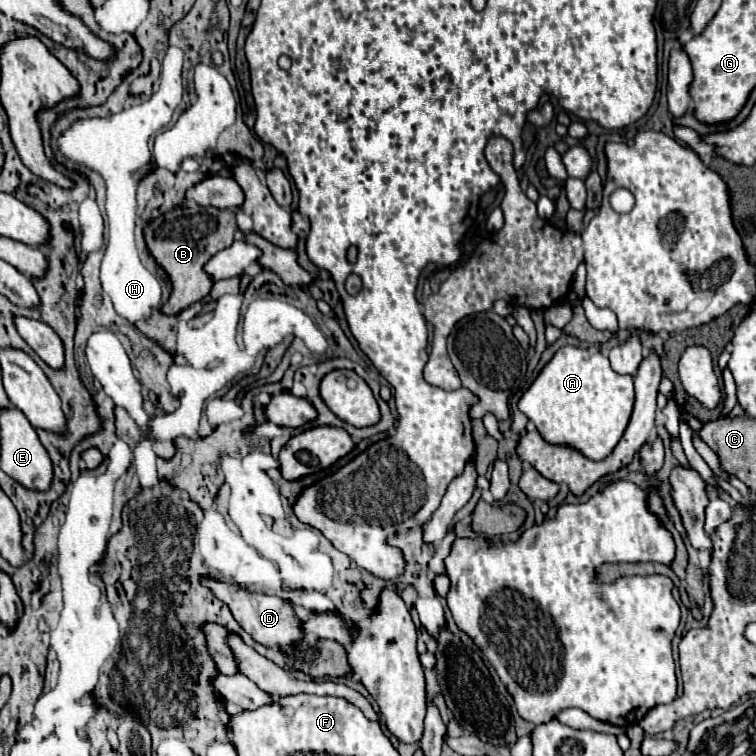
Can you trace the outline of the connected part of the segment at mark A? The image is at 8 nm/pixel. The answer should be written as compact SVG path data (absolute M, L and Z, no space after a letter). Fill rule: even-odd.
M570 345L554 353L518 401L518 409L536 425L546 443L572 447L592 461L610 455L628 425L632 405L634 387L630 375L618 375L600 351L590 353Z

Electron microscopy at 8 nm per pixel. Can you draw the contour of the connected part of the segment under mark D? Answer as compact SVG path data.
M200 577L200 583L206 585L220 601L224 601L230 611L234 613L234 619L248 631L258 643L268 647L292 647L296 641L300 641L300 619L292 611L292 605L286 603L280 597L268 597L260 593L250 593L242 589L236 583L224 583L214 577Z

